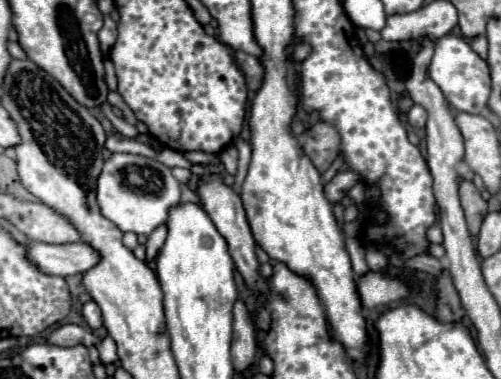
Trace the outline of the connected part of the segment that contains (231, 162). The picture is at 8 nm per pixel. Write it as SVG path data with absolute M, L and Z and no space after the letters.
M232 143L232 145L228 145L228 147L220 153L220 163L224 165L226 173L236 175L236 165L238 165L238 149L236 149L236 145L234 145L234 143Z

